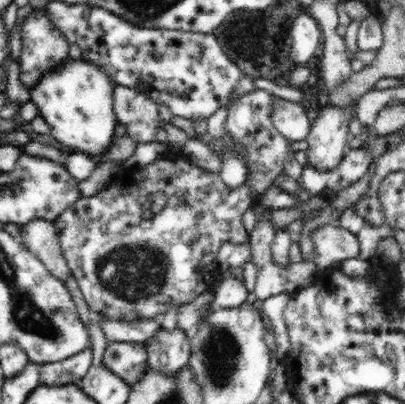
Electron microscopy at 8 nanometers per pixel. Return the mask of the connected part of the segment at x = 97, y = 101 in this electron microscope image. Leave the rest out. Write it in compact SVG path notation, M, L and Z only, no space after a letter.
M67 58L43 73L30 90L30 101L49 125L50 136L78 152L103 155L115 138L114 87L103 67L82 58Z

